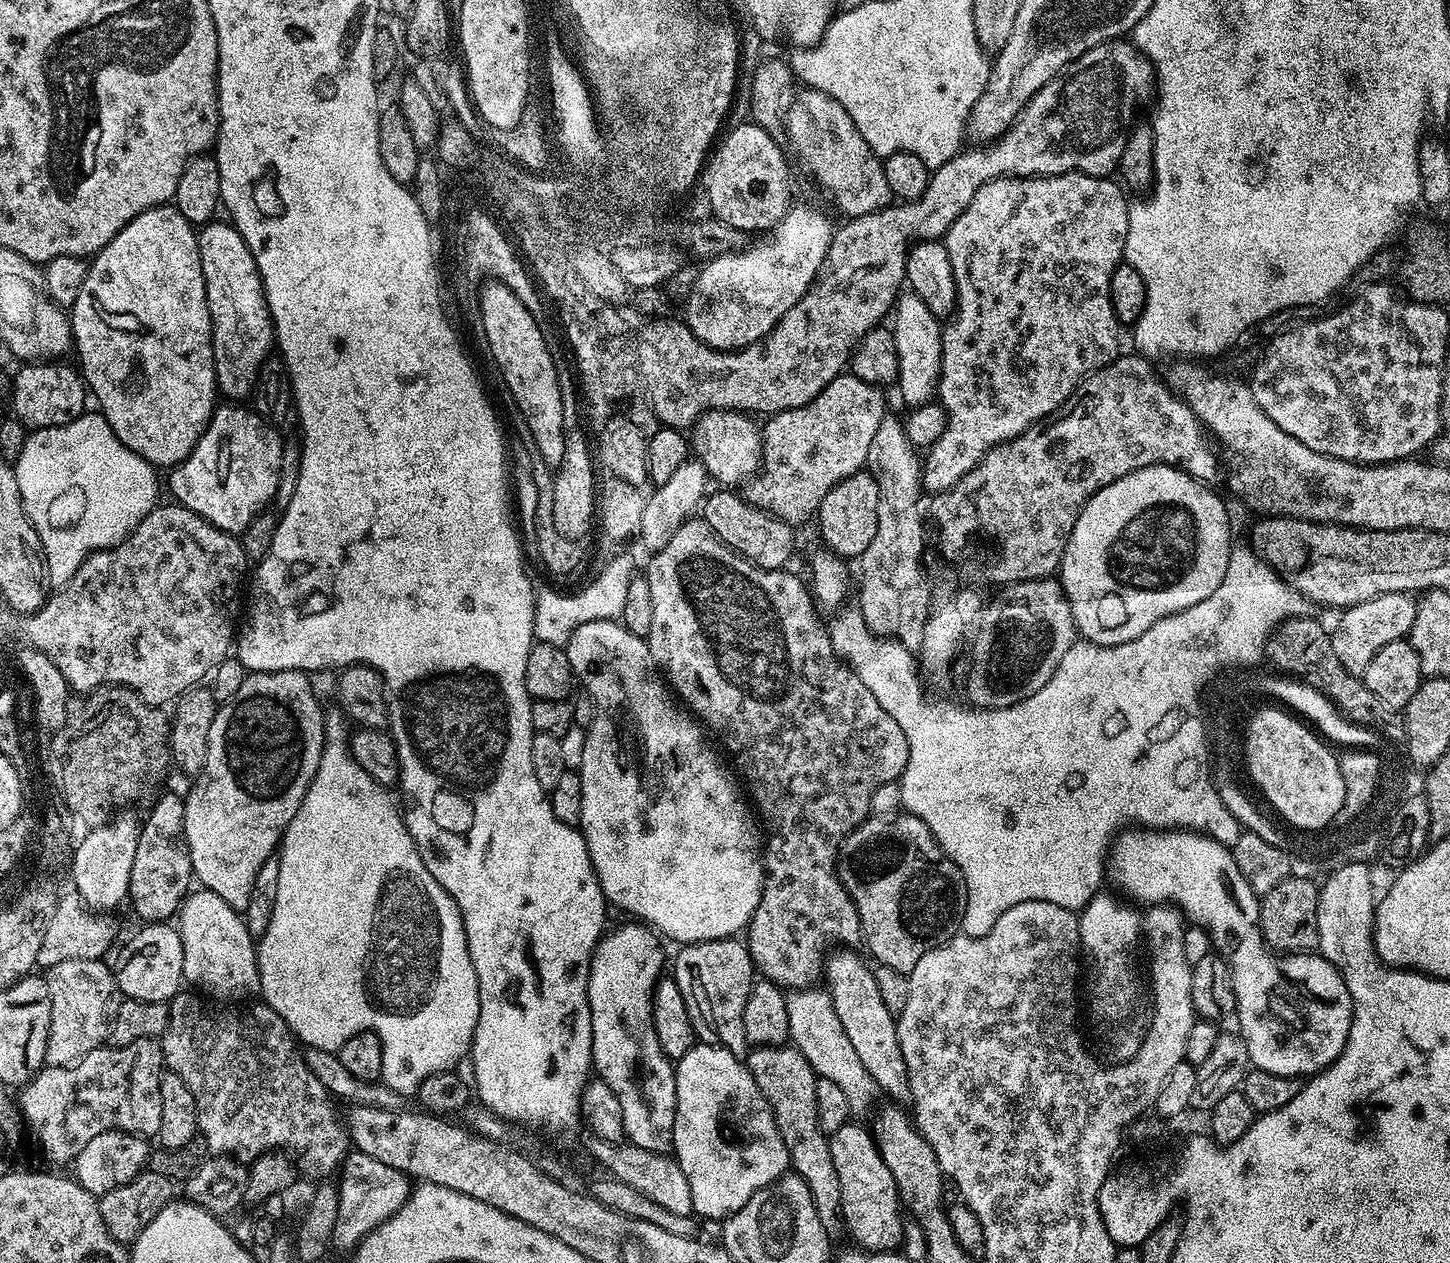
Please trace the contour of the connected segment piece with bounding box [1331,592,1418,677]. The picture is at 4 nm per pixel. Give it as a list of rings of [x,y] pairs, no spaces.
[[[1391,592],[1378,598],[1370,598],[1353,608],[1343,609],[1340,625],[1331,633],[1334,654],[1338,654],[1338,662],[1346,666],[1352,676],[1363,677],[1366,666],[1370,666],[1374,654],[1395,640],[1403,640],[1414,626],[1417,601],[1407,592]]]

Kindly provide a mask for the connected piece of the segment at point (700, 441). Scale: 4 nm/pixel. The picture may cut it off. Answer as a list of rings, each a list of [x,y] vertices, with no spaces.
[[[720,409],[704,412],[690,430],[691,451],[702,461],[711,479],[721,483],[721,487],[739,487],[759,471],[760,461],[763,459],[763,433],[759,423],[756,424],[753,420],[753,417],[745,413]]]

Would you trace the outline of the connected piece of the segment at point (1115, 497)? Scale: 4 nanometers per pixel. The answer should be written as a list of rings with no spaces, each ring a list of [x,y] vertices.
[[[1151,464],[1100,488],[1084,503],[1060,560],[1058,579],[1068,599],[1076,631],[1089,644],[1130,642],[1154,622],[1210,598],[1226,574],[1234,547],[1228,508],[1207,483],[1169,464]]]

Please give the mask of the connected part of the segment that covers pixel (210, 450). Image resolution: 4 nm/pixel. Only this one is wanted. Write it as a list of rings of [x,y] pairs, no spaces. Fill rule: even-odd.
[[[236,402],[225,403],[213,411],[206,430],[200,435],[200,441],[194,446],[190,455],[167,473],[166,488],[172,491],[171,499],[185,508],[194,510],[223,532],[243,533],[257,515],[269,507],[268,503],[276,496],[280,488],[280,475],[285,471],[282,466],[283,452],[286,444],[280,441],[275,427],[260,416],[251,407],[241,406]]]

